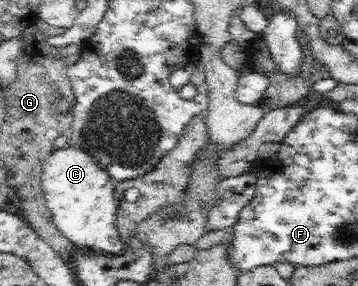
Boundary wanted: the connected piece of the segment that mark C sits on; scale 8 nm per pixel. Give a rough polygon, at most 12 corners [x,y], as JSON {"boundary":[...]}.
{"boundary":[[67,145],[45,158],[44,200],[77,248],[123,253],[117,181]]}

